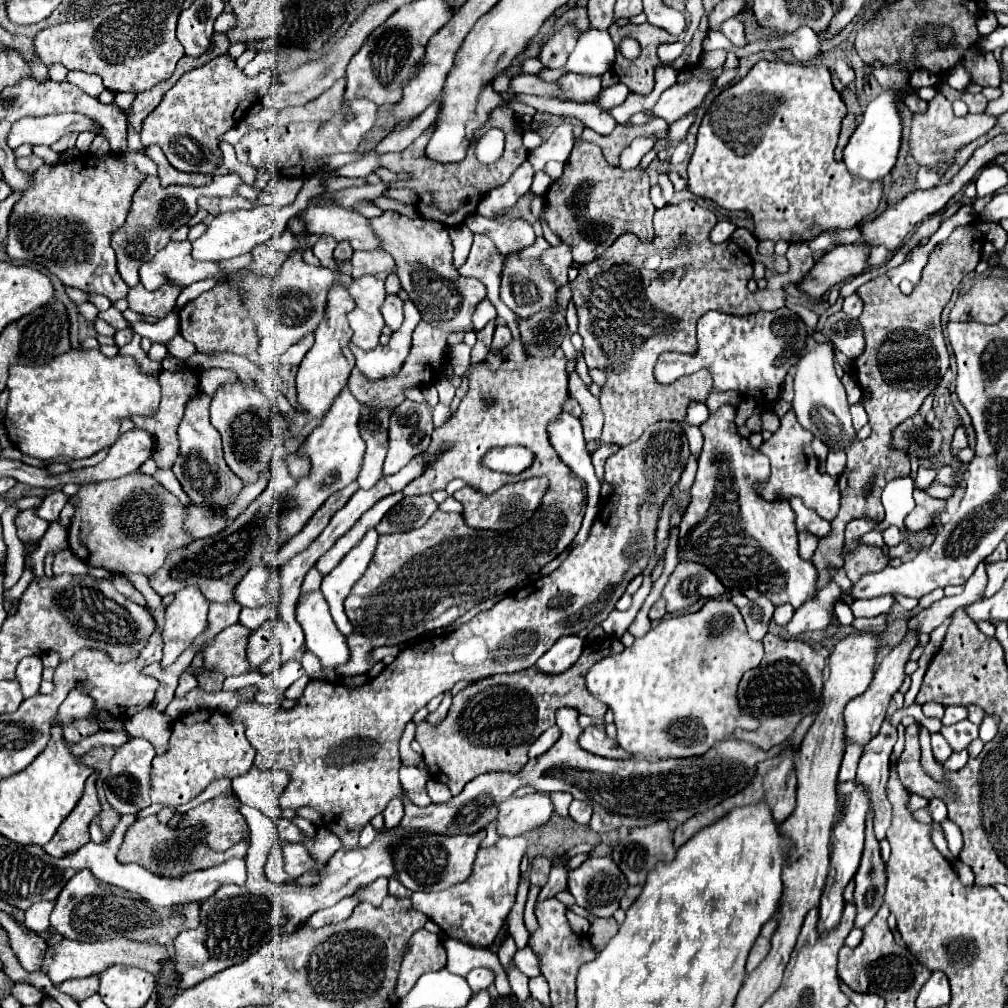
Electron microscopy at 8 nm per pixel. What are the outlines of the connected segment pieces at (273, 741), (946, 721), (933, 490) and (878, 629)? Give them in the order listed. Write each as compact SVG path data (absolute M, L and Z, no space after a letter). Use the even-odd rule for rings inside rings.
M666 420L652 424L636 442L620 448L606 460L604 478L608 484L614 486L614 490L600 508L590 528L588 540L576 546L552 574L542 576L540 580L530 582L522 590L512 592L512 596L502 598L490 610L480 612L458 630L404 648L390 666L386 666L376 678L372 678L364 686L350 688L344 684L312 680L308 682L298 706L294 706L292 710L276 710L272 719L266 716L266 720L258 720L264 722L264 726L268 728L268 740L262 732L258 732L258 738L252 740L256 748L253 765L258 770L284 770L290 776L288 786L278 796L280 808L316 808L324 812L324 826L328 826L342 840L344 848L356 846L358 830L368 824L376 814L382 814L388 806L388 800L402 796L402 786L398 780L398 740L402 736L404 726L412 720L414 712L426 706L434 696L450 690L460 680L476 682L494 674L512 674L526 670L534 666L536 660L548 648L552 648L552 644L560 636L572 636L578 634L582 628L592 630L594 626L602 624L606 616L614 610L626 586L632 582L632 578L644 572L650 556L654 554L656 524L660 518L660 510L664 506L664 500L668 498L668 492L672 492L672 488L678 484L688 464L688 458L688 438L678 422Z
M948 706L946 708L946 714L942 718L942 724L944 726L950 726L950 724L956 724L960 720L966 720L968 718L968 712L964 706Z
M932 483L924 491L932 497L948 499L953 494L953 489L949 486L941 486L939 483Z
M885 614L878 615L874 618L855 618L852 627L856 630L872 630L876 633L882 633L886 627L886 616Z

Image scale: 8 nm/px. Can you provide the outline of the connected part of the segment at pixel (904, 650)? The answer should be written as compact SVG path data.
M908 630L906 636L900 640L898 646L892 648L892 652L880 662L876 674L874 674L874 680L872 684L866 688L866 692L862 692L860 696L854 696L848 704L846 704L846 710L844 710L844 718L846 718L846 740L852 742L852 744L868 744L880 730L884 718L886 718L886 710L888 710L888 704L892 700L892 696L898 692L898 688L902 686L904 678L906 678L906 672L904 672L904 666L906 662L910 660L910 652L918 646L918 632L914 630Z

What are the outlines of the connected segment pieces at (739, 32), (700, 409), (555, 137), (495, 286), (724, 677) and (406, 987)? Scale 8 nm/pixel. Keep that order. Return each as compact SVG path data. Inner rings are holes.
M730 18L722 24L722 34L727 37L730 42L734 42L736 48L744 48L748 44L748 34L746 34L746 26L742 20L738 18Z
M692 402L692 404L688 406L688 410L686 410L684 422L686 422L688 426L700 426L700 424L706 420L708 414L710 414L710 412L708 412L706 404L702 404L702 402Z
M562 122L542 146L538 146L534 152L530 152L528 160L534 166L534 170L542 170L544 164L550 160L564 162L568 158L568 154L572 150L572 142L574 142L572 130L574 130L572 124Z
M476 234L468 260L460 266L460 274L480 278L486 284L487 298L494 305L501 320L506 322L513 338L520 341L518 316L499 297L502 262L504 262L504 256L500 256L500 252L496 252L496 244L492 244L492 240L488 240L488 236Z
M708 600L698 612L692 612L692 614L682 614L682 616L666 616L662 618L658 624L652 626L652 630L644 636L644 638L638 638L634 640L634 644L630 648L624 648L620 654L612 654L608 656L606 660L600 660L596 662L588 674L586 674L586 688L600 700L604 702L608 708L614 710L614 724L618 728L618 742L626 742L626 750L632 750L634 756L640 754L640 742L642 742L642 758L650 758L650 756L658 756L658 758L684 758L684 756L696 756L696 754L704 754L706 750L710 750L716 742L732 736L734 728L746 728L746 730L756 730L760 726L760 722L748 714L744 714L744 710L740 708L740 702L738 702L738 696L736 696L736 690L738 690L738 684L744 676L746 670L752 670L760 664L762 660L762 642L754 642L750 640L748 632L746 632L746 626L744 626L744 620L740 616L740 610L730 602L730 600ZM710 622L720 622L720 632L712 628Z
M420 928L410 938L408 948L403 954L396 994L404 998L422 974L442 970L444 966L446 950L442 946L442 940L436 934Z

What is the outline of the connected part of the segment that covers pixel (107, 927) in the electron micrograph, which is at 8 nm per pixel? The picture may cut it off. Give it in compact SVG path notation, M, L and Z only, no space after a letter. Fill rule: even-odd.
M88 870L78 872L60 892L56 906L50 916L50 926L70 940L112 940L118 936L126 936L134 942L152 942L172 944L172 940L188 928L196 928L200 918L200 904L190 902L178 908L156 908L150 906L148 900L136 902L138 896L132 892L124 892L122 888L108 886L96 880Z

